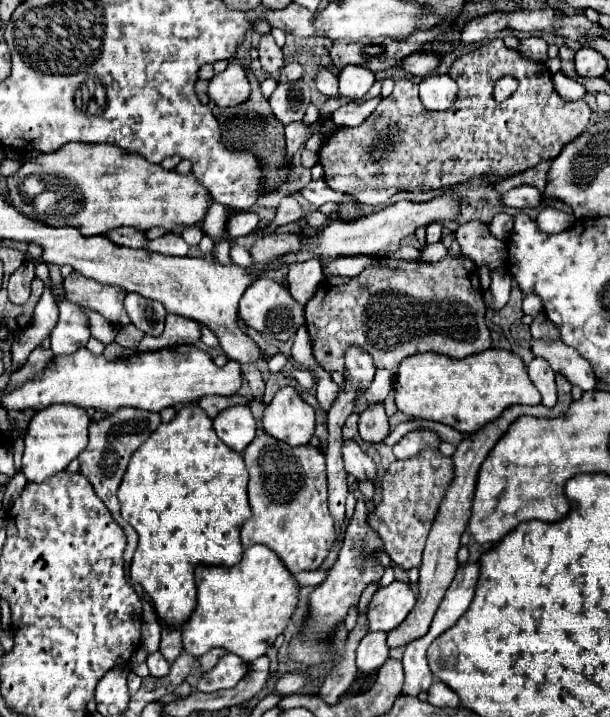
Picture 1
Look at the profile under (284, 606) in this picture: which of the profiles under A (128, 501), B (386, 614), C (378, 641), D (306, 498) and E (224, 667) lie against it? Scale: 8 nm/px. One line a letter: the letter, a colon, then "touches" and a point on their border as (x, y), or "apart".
A: touches (196, 583)
B: apart
C: apart
D: touches (277, 555)
E: touches (238, 655)

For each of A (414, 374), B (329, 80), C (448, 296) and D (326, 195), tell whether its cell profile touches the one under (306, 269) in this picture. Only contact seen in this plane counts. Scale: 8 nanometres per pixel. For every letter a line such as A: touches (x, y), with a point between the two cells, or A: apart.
A: apart
B: apart
C: touches (316, 291)
D: apart

